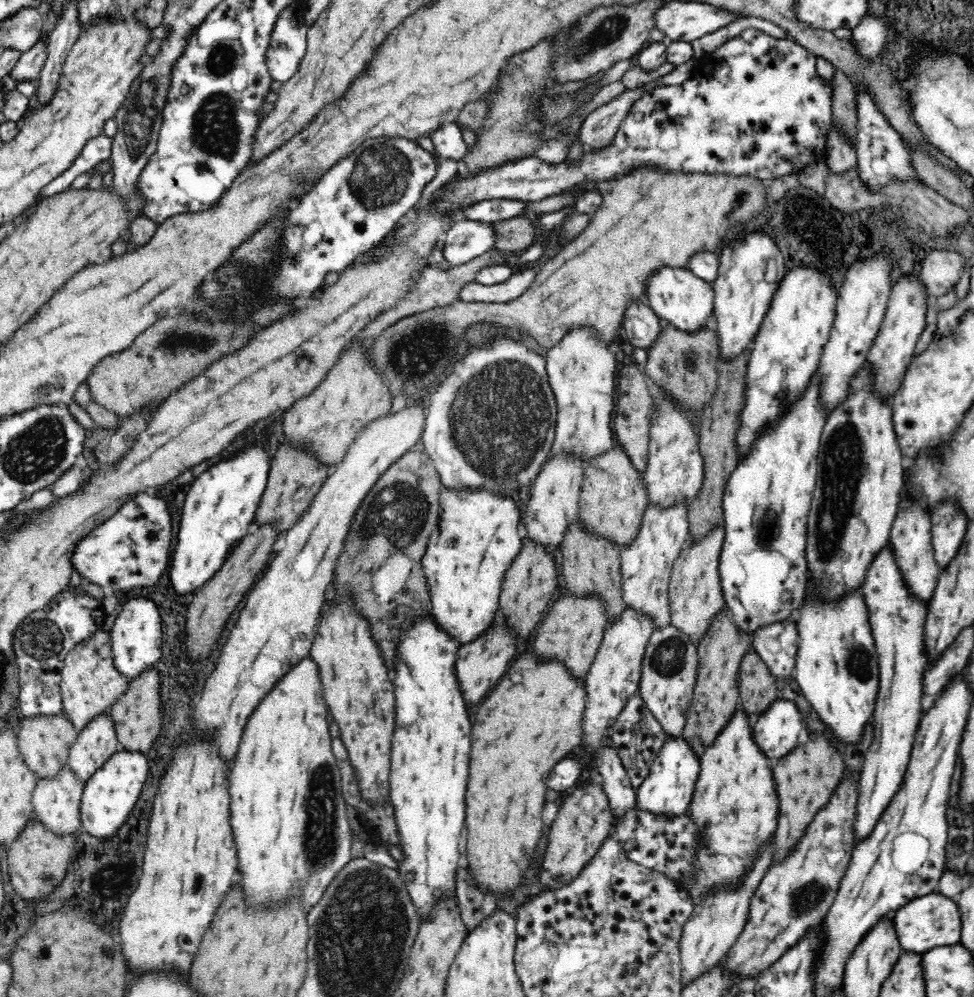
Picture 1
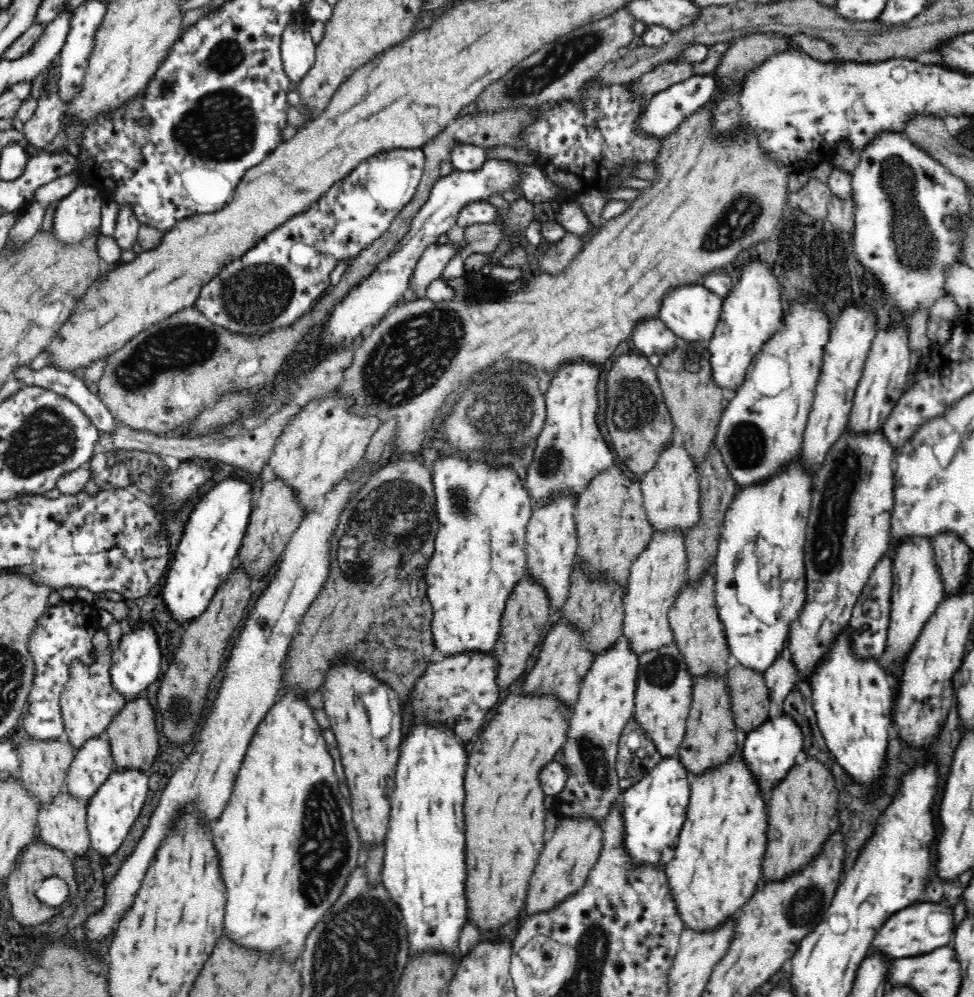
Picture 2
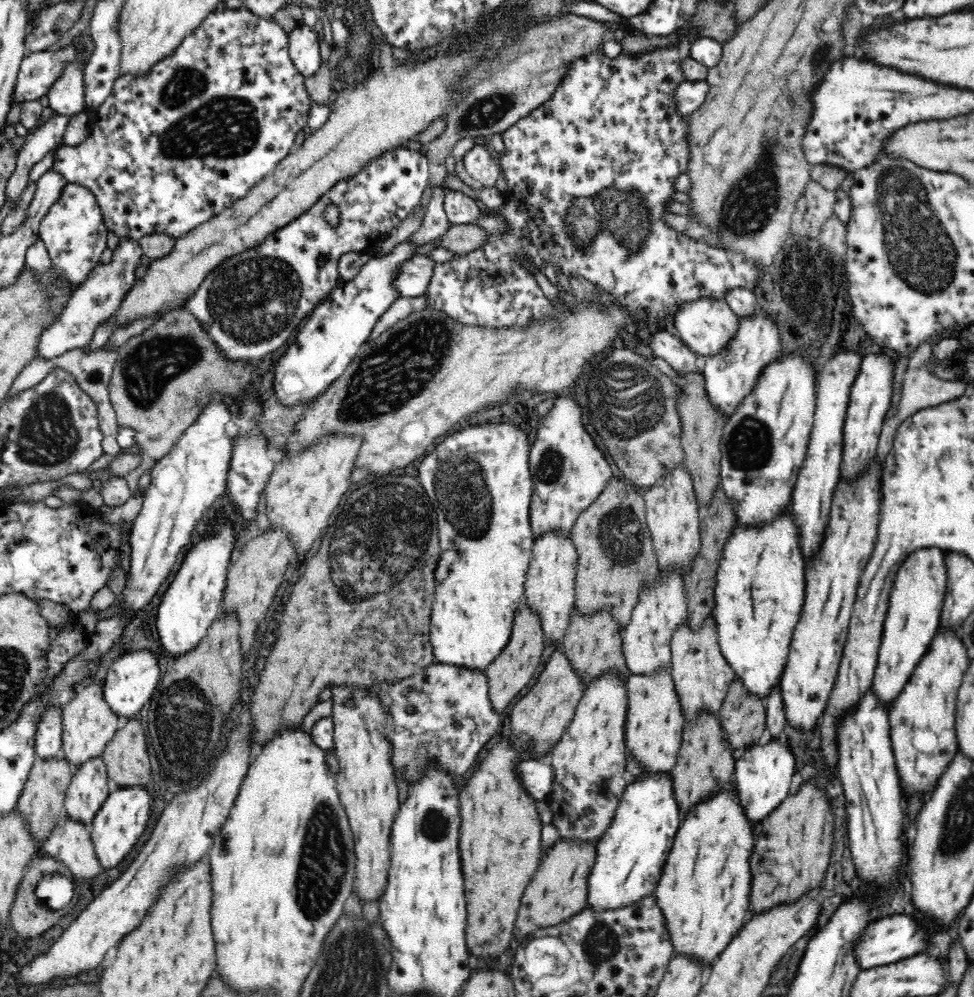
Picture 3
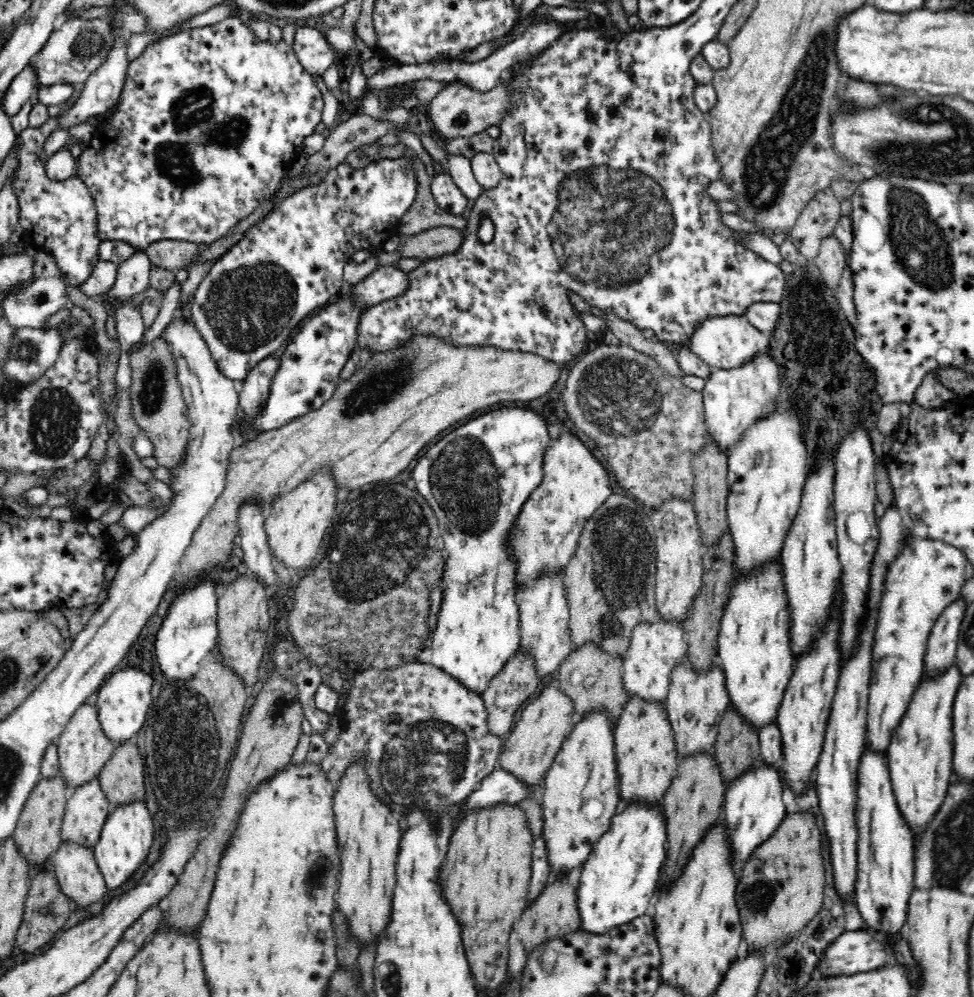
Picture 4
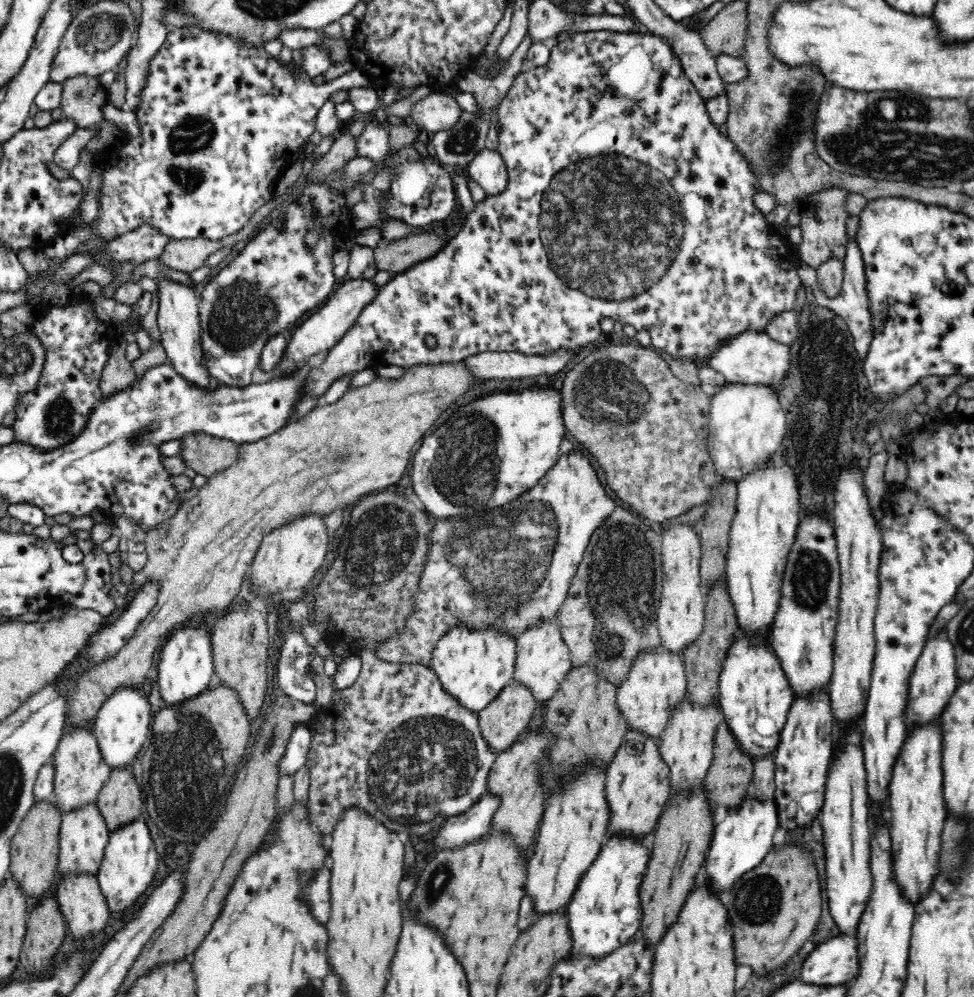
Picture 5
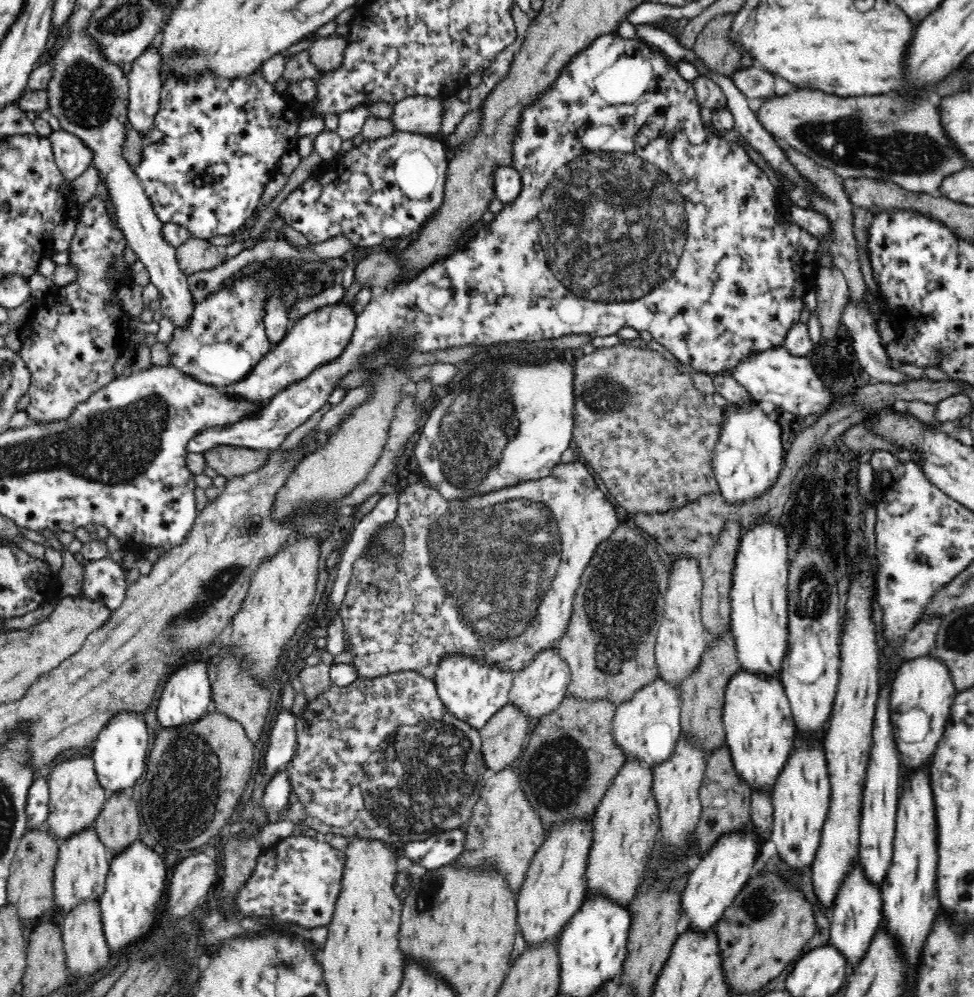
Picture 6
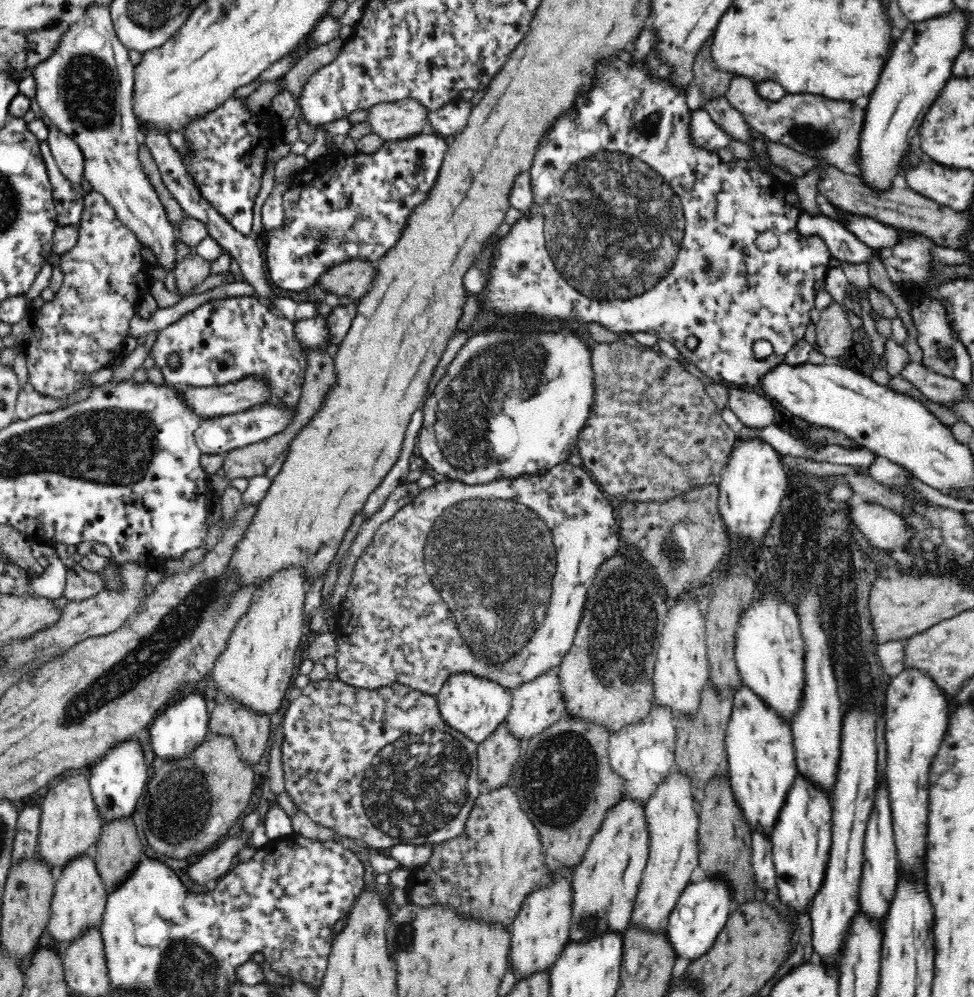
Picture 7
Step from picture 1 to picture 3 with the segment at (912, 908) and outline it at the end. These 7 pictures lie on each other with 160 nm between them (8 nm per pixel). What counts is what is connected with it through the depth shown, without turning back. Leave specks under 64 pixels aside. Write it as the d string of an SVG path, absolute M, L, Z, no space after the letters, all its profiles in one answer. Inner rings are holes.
M892 914L878 919L867 926L861 941L857 944L856 959L862 969L899 962L922 953L928 944L928 934L918 928L918 919L911 914Z

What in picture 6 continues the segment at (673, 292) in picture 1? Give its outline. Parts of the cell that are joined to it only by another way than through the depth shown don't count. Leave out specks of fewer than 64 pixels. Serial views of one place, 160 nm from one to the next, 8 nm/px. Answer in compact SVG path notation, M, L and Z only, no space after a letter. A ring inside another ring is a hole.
M776 346L764 351L753 351L735 368L727 371L756 402L770 401L794 415L809 416L824 414L834 409L833 395L822 378L815 374L814 368L804 357L796 357L784 347Z

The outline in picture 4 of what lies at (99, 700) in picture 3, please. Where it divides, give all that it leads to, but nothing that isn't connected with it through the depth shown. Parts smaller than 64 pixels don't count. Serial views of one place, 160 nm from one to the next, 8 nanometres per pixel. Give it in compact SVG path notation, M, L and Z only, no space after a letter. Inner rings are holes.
M93 698L82 702L74 710L74 714L70 716L70 720L64 726L64 730L58 736L56 743L60 773L67 782L69 790L82 785L82 782L88 782L90 778L96 778L118 744L118 742L108 738L108 735L103 732L98 718L98 709Z

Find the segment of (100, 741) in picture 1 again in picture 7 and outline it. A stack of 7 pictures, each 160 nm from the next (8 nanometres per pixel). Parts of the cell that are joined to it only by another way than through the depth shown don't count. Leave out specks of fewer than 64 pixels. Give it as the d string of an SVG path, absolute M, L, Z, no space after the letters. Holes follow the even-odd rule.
M94 848L83 852L69 864L62 866L60 877L54 885L51 913L46 928L46 934L51 936L52 946L65 944L78 938L78 934L82 934L86 930L86 926L100 927L107 894L106 885L102 881L96 859L94 859Z

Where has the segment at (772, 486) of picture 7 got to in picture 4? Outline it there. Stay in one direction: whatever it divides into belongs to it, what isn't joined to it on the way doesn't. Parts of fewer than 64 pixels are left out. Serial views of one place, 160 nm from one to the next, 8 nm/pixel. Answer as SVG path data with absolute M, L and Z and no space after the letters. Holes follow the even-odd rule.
M770 348L761 351L757 358L732 369L712 368L710 377L701 390L707 432L715 443L728 451L748 426L768 417L775 408L781 392L781 372L778 363L770 355Z

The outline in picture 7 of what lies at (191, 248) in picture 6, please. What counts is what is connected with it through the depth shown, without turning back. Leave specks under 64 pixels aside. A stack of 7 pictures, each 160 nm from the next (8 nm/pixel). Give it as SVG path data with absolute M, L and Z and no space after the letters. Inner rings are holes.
M192 250L175 264L173 274L178 285L177 294L190 294L190 290L211 274L212 260L202 258Z

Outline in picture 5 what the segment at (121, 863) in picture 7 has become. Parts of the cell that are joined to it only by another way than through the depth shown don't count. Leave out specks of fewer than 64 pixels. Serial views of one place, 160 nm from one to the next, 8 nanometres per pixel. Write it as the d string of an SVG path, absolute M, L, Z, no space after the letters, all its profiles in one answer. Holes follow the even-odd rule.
M132 765L111 767L110 776L102 784L96 803L110 833L144 813L144 791L133 775Z

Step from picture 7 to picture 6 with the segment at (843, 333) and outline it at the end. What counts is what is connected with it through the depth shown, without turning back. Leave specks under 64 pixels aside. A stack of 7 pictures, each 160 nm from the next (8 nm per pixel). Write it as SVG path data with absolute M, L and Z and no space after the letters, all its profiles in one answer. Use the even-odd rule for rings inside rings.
M822 267L814 278L817 288L817 312L822 326L821 336L836 339L840 314L851 298L848 282L838 267Z

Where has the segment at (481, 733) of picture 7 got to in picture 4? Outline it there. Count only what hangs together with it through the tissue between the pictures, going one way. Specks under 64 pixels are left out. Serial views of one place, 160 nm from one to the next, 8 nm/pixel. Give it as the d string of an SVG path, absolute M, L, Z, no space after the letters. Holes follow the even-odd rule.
M502 408L502 410L490 412L490 414L482 414L476 420L472 420L472 422L456 428L454 432L446 434L442 440L438 440L436 444L424 452L424 456L418 460L414 472L412 472L416 490L429 502L429 505L437 516L443 536L443 551L446 551L446 554L443 554L444 569L438 586L440 587L440 591L442 591L442 602L440 602L440 608L438 608L437 622L432 629L427 660L434 666L450 674L450 676L457 678L464 686L468 686L470 690L476 690L478 693L486 690L488 682L494 678L494 674L498 674L498 670L502 670L502 666L506 664L506 660L514 656L514 652L518 650L521 642L519 606L515 601L518 594L517 560L513 558L509 540L511 539L511 532L520 514L522 505L530 498L534 489L542 481L542 458L544 458L544 452L548 444L550 444L550 440L548 430L546 430L546 420L542 416L538 416L536 412L526 410L526 408Z

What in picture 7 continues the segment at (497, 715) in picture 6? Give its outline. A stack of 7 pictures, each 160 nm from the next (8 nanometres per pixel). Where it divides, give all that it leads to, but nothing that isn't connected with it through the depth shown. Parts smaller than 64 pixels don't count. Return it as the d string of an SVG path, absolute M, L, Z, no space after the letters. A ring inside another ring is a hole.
M504 720L492 734L477 743L477 771L483 789L510 783L509 776L520 754L520 741L508 730Z

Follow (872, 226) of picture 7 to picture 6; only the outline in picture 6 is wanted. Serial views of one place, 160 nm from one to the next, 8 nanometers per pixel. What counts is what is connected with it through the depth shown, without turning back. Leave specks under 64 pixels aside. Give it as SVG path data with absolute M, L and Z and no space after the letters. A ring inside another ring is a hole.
M703 67L702 70L709 72L708 77L714 81L727 98L727 107L731 110L735 120L735 128L744 137L749 144L760 152L768 162L780 173L780 176L786 176L790 180L797 182L798 186L804 186L806 179L796 171L796 167L789 161L782 149L774 143L771 136L764 128L764 125L758 120L756 114L748 106L744 93L732 83L732 79L719 72L711 72L709 68Z

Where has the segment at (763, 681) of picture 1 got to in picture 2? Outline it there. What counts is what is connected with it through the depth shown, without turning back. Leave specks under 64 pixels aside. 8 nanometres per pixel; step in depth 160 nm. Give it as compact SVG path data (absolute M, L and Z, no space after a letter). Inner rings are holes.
M733 662L726 672L725 681L731 696L734 720L740 730L754 730L768 720L771 698L764 672Z

